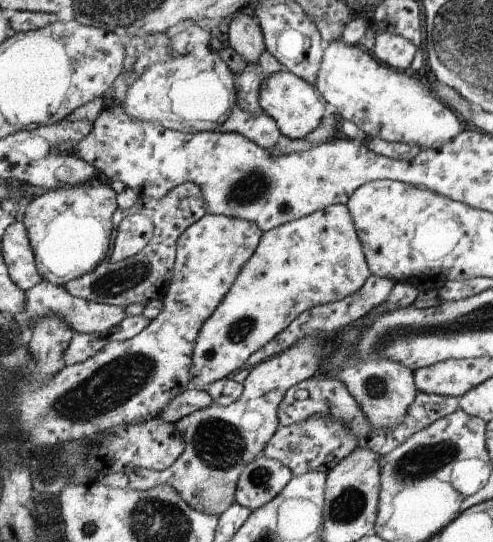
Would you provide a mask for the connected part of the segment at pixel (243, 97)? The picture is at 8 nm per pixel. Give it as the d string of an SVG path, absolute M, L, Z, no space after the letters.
M264 49L258 61L246 63L244 69L235 77L240 107L250 113L262 113L263 107L259 102L261 81L285 69L282 61L278 61L274 53L267 49Z

